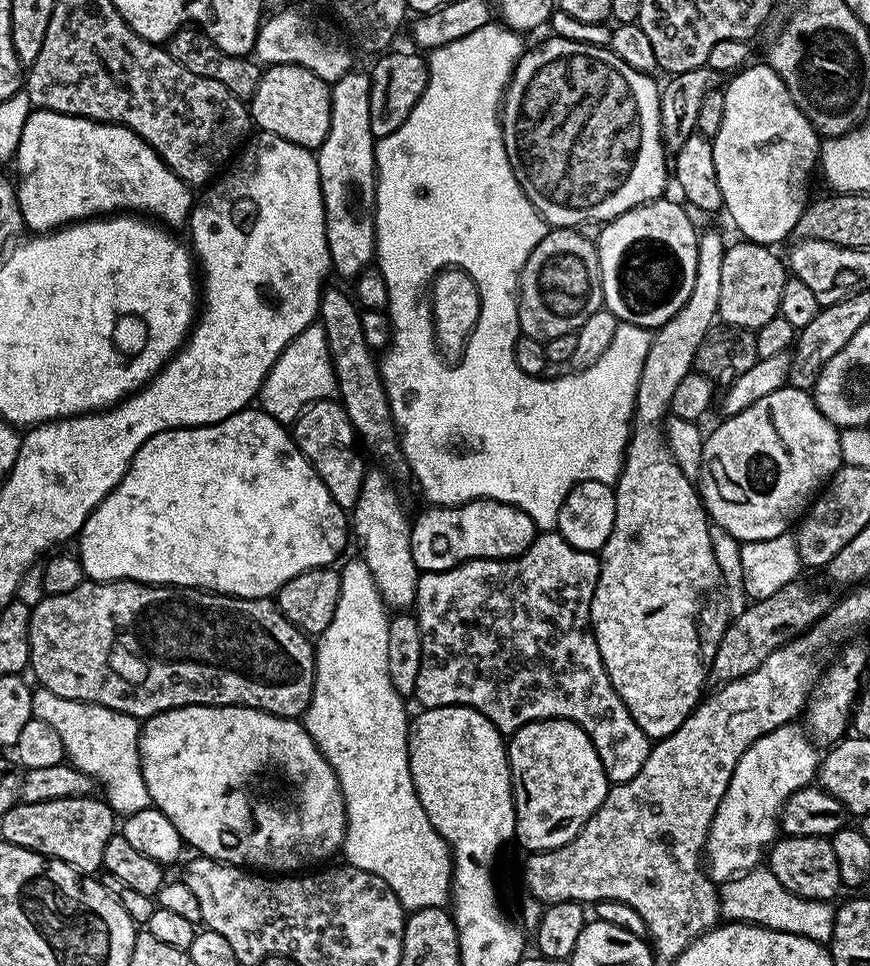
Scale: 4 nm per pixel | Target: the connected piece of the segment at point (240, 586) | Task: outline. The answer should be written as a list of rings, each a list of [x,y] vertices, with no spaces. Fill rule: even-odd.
[[[249,406],[243,412],[236,412],[230,418],[226,418],[217,424],[204,424],[201,428],[168,428],[164,432],[154,434],[154,438],[150,438],[141,446],[134,454],[132,465],[126,470],[126,474],[122,478],[122,482],[111,494],[99,504],[93,512],[88,515],[87,522],[84,527],[80,529],[78,543],[80,543],[80,552],[78,551],[78,559],[84,568],[85,577],[89,580],[139,580],[142,584],[163,584],[165,586],[175,586],[177,588],[203,588],[210,592],[221,592],[227,596],[237,596],[238,598],[272,598],[279,592],[280,588],[286,583],[294,579],[298,574],[302,574],[311,568],[326,568],[335,565],[337,562],[336,555],[344,548],[344,543],[347,542],[348,536],[350,537],[350,520],[346,515],[345,509],[338,506],[338,502],[334,502],[334,498],[330,494],[330,490],[326,490],[326,486],[322,482],[322,478],[314,470],[314,466],[302,454],[302,450],[296,441],[292,438],[292,433],[281,421],[269,414],[266,410],[260,412],[256,406]]]

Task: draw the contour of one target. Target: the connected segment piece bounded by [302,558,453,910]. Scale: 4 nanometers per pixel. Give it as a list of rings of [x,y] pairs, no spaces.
[[[356,558],[339,569],[340,598],[330,626],[319,637],[316,649],[316,693],[302,717],[305,730],[318,750],[336,771],[346,806],[346,834],[342,856],[355,868],[378,874],[394,890],[405,910],[443,908],[452,891],[452,851],[448,843],[430,826],[426,810],[414,790],[408,761],[410,712],[404,709],[405,697],[394,690],[388,665],[388,621],[390,609],[374,580],[374,574]]]

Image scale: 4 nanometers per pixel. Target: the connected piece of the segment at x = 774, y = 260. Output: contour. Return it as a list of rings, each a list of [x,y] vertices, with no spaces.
[[[739,242],[727,249],[722,258],[719,319],[737,330],[755,330],[766,326],[780,311],[784,283],[790,279],[785,261],[775,256],[771,247]]]

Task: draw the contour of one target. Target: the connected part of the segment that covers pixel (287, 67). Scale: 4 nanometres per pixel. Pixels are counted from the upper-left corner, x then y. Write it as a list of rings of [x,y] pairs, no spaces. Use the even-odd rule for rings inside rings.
[[[274,64],[265,67],[260,74],[258,90],[250,101],[250,120],[257,124],[260,132],[273,132],[278,138],[286,138],[286,142],[294,142],[309,150],[318,150],[330,130],[330,106],[332,90],[330,84],[314,74],[310,69],[296,64]]]

